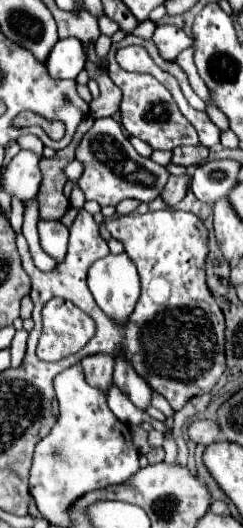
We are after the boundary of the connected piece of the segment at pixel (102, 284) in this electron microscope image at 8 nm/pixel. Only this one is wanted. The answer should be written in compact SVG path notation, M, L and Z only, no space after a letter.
M109 254L101 260L97 260L91 268L89 268L89 290L97 302L97 306L119 326L125 326L129 322L129 316L133 314L135 302L139 298L139 274L133 266L133 262L129 260L127 254Z

